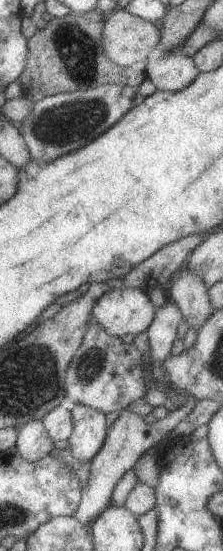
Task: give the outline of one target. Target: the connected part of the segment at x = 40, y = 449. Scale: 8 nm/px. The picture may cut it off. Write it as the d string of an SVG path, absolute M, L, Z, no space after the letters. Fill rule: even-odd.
M42 420L30 421L18 431L17 453L29 461L41 461L55 449L55 439L51 437Z

